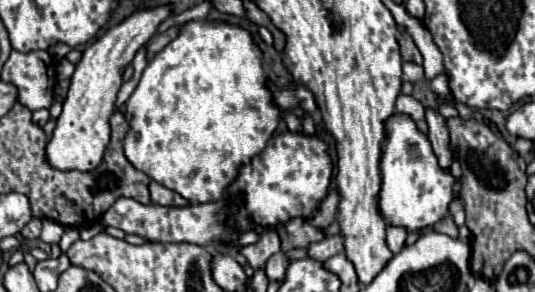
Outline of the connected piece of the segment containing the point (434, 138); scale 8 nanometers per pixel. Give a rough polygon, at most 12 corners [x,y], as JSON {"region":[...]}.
{"region":[[425,109],[439,165],[451,165],[449,131],[437,109]]}

